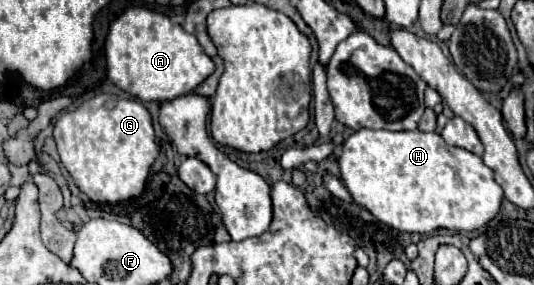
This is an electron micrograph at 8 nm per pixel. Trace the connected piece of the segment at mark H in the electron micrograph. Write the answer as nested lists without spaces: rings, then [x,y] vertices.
[[[359,129],[343,141],[337,163],[353,201],[397,231],[475,231],[497,215],[503,199],[503,189],[483,159],[449,147],[439,133]]]

